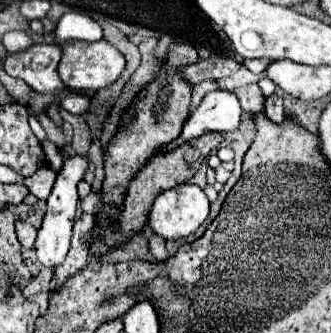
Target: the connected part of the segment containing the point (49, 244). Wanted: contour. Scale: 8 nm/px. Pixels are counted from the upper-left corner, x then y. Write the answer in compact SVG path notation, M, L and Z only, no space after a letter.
M71 156L63 162L63 168L59 170L57 174L57 180L53 184L53 190L47 198L47 214L43 218L43 224L39 228L39 234L37 234L37 242L35 242L35 250L37 250L37 260L43 264L43 266L49 266L49 268L55 268L59 266L67 252L69 252L69 242L71 242L71 228L73 228L73 216L75 216L75 208L77 208L77 202L79 202L79 196L75 196L77 192L77 184L83 180L85 176L85 170L87 170L89 162L85 156Z

